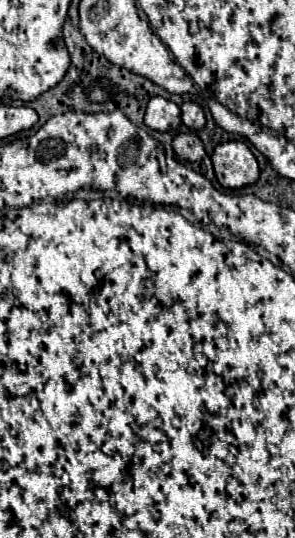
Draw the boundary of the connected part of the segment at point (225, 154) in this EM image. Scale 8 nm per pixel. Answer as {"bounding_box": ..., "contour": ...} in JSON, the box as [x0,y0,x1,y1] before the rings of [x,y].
{"bounding_box":[211,140,259,188],"contour":[[[229,140],[217,144],[211,160],[215,176],[223,188],[241,188],[259,178],[257,160],[245,142]]]}

